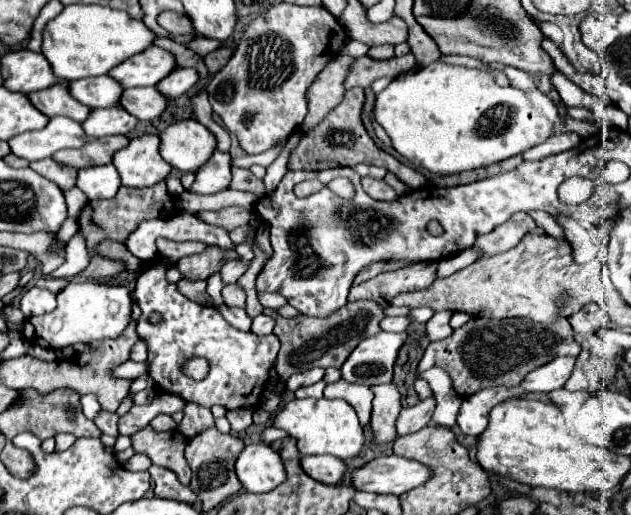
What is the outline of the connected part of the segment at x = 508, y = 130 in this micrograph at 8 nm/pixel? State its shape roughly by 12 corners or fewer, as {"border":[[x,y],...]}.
{"border":[[442,62],[396,76],[376,121],[460,174],[552,134],[526,92]]}

